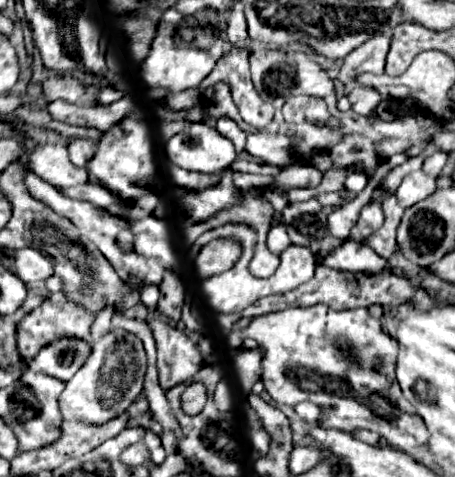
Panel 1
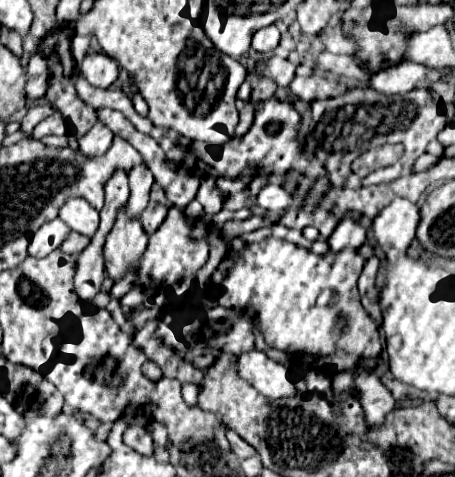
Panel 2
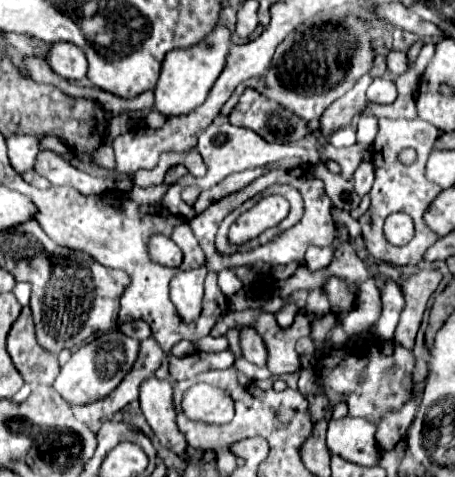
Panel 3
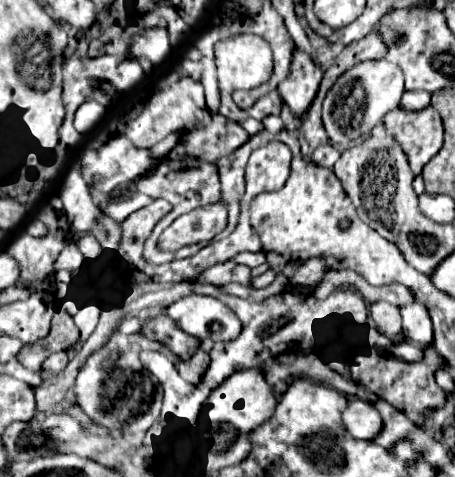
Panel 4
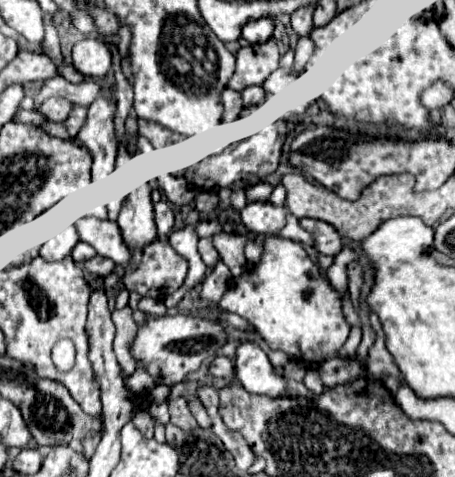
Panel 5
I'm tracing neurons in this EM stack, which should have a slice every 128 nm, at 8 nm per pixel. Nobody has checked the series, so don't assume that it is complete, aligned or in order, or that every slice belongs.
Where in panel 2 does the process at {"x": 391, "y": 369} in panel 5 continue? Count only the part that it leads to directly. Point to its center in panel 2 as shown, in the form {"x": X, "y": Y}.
{"x": 367, "y": 282}

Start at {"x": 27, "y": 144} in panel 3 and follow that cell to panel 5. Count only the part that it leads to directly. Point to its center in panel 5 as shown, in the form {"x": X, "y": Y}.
{"x": 105, "y": 236}

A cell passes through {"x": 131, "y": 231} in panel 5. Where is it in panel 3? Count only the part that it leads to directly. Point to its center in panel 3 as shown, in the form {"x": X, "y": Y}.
{"x": 157, "y": 399}

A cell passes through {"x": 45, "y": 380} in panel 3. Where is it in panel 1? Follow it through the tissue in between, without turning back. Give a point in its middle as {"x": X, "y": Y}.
{"x": 58, "y": 318}

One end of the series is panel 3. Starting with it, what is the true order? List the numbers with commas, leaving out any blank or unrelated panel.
3, 4, 1, 2, 5

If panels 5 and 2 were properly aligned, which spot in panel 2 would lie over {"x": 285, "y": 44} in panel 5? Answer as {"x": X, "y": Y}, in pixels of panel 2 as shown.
{"x": 292, "y": 53}

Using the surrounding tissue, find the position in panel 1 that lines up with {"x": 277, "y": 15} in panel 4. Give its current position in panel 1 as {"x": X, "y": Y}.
{"x": 199, "y": 444}

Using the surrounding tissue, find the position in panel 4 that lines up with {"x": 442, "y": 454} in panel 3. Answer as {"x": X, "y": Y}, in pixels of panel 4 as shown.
{"x": 41, "y": 24}

